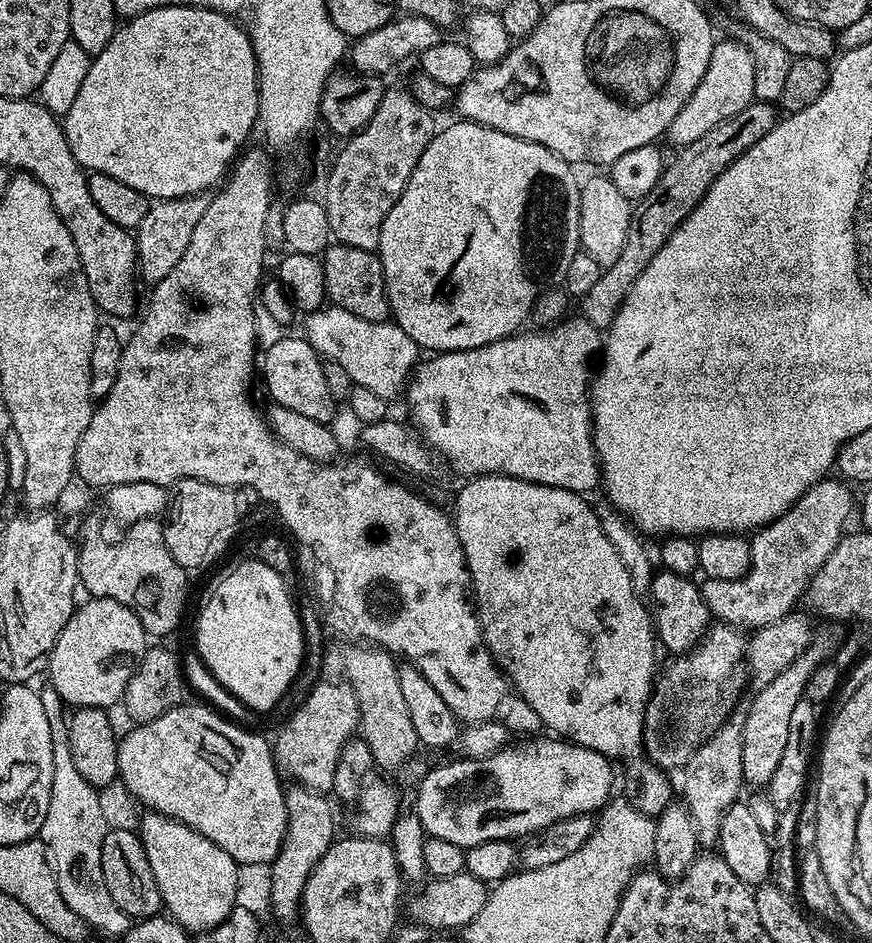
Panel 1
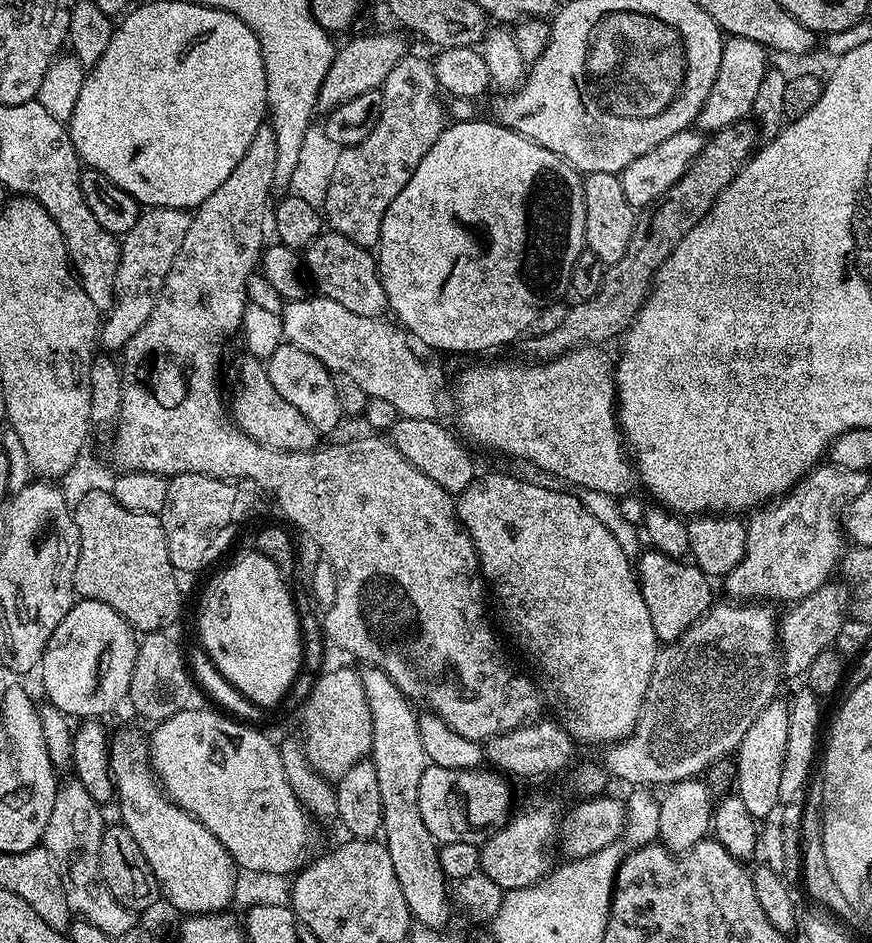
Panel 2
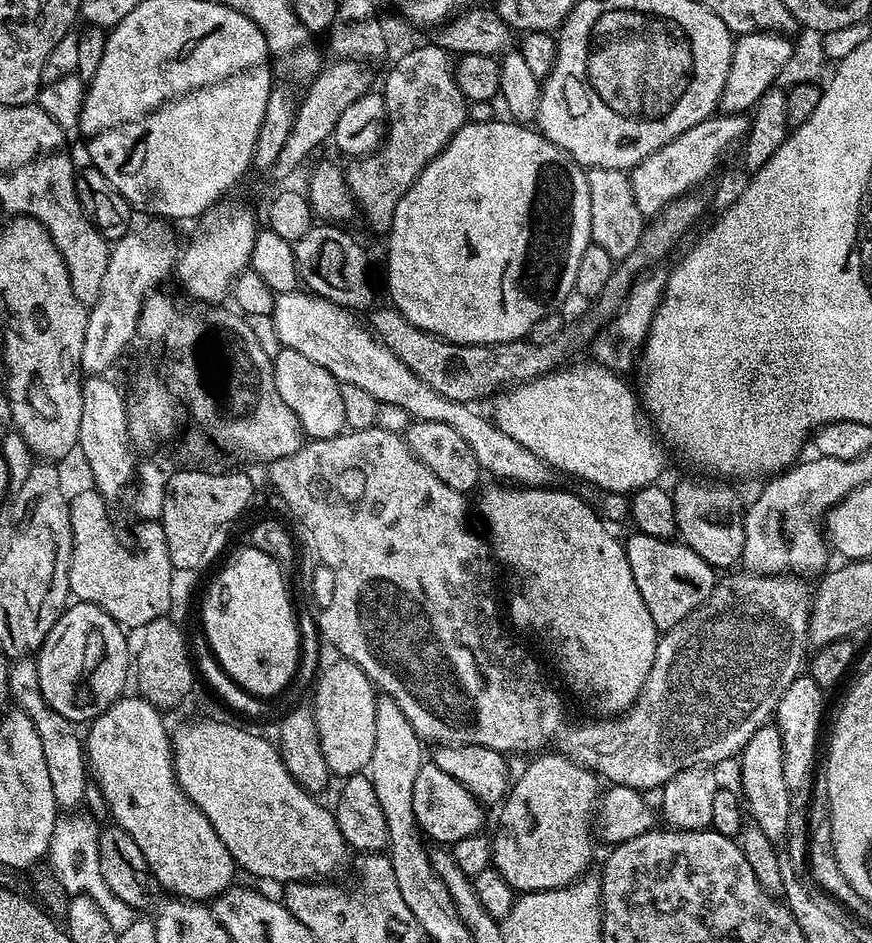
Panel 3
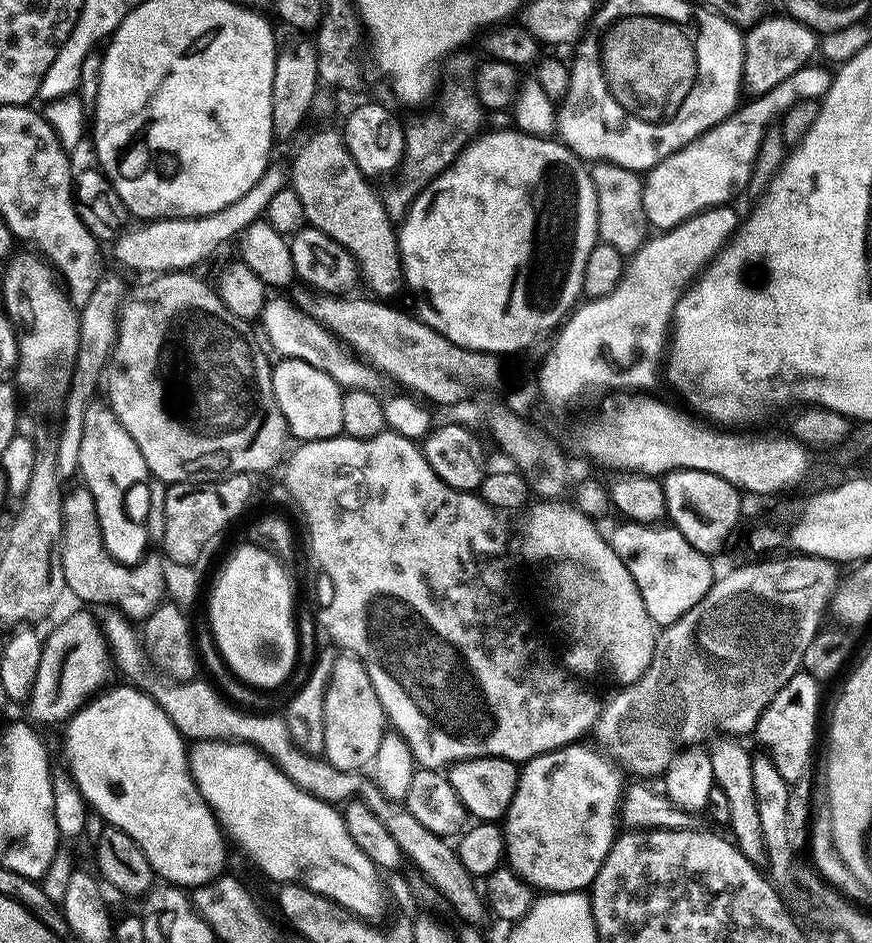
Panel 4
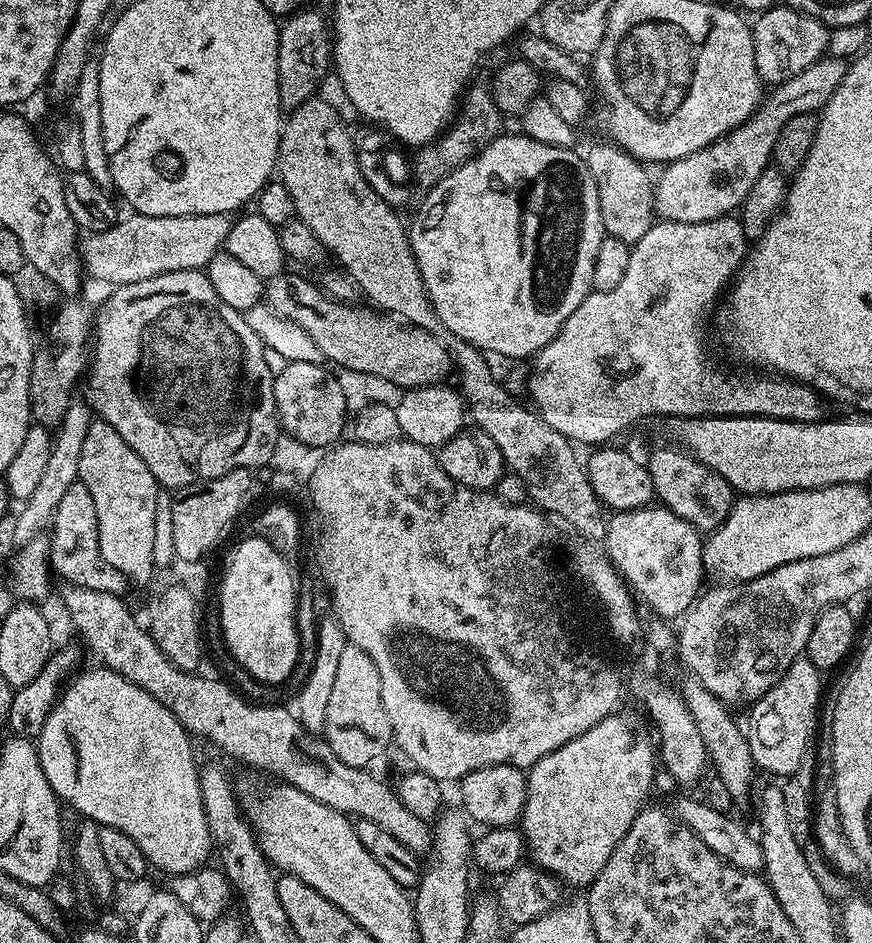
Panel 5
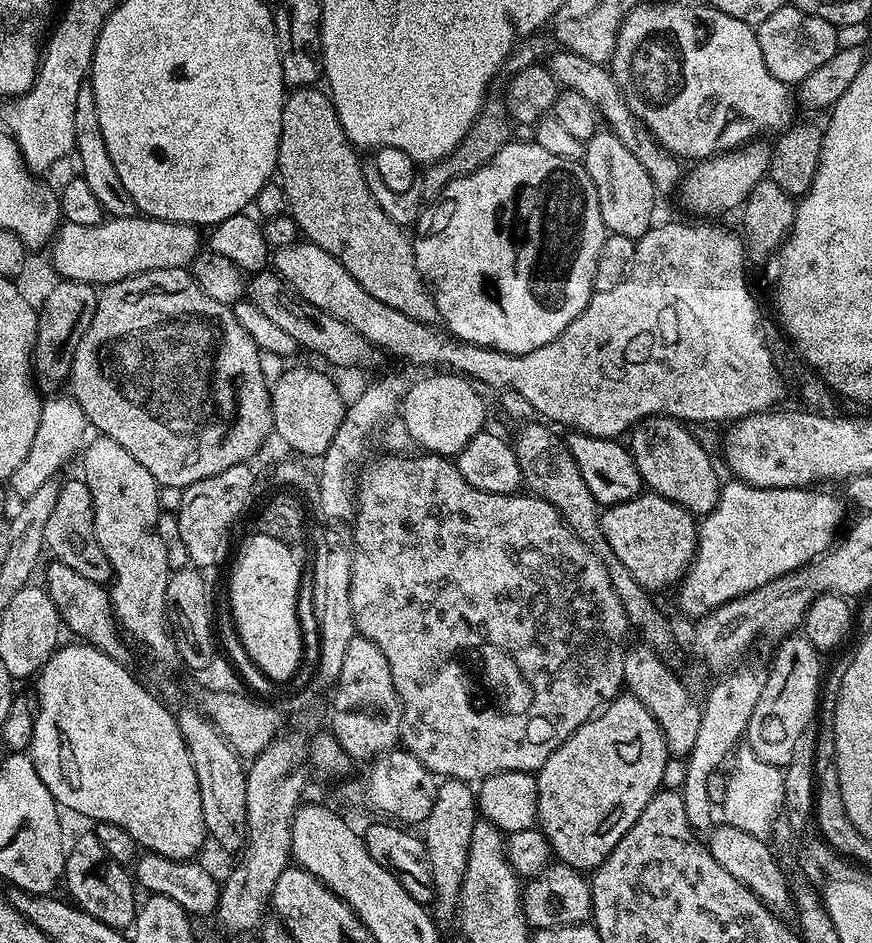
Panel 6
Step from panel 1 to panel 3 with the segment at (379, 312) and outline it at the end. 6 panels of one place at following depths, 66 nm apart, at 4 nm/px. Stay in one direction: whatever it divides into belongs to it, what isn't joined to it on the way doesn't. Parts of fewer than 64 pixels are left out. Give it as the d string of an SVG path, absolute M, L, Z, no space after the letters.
M316 224L295 241L295 262L301 283L314 295L344 309L359 312L374 300L368 276L368 260L355 238L336 224Z

